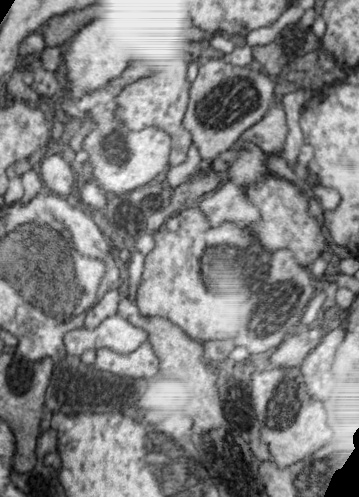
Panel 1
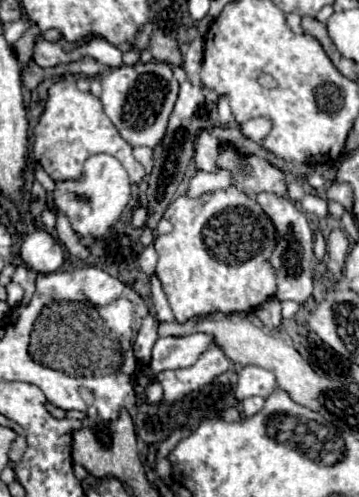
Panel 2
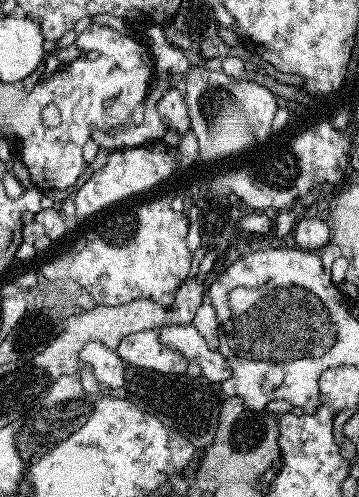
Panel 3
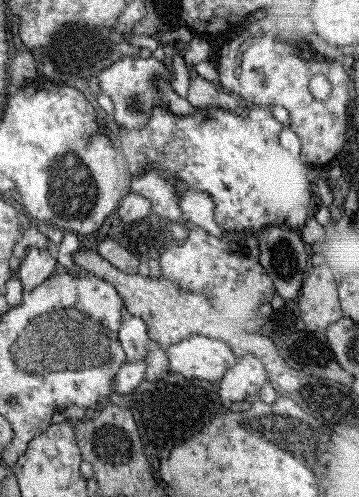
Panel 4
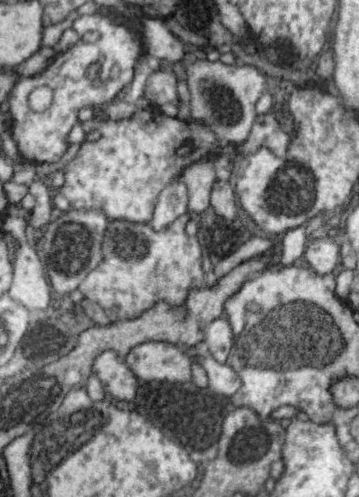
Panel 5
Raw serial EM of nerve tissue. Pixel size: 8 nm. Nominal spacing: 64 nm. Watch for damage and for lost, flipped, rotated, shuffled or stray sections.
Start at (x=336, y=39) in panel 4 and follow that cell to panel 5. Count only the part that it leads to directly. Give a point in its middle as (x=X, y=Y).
(x=6, y=35)

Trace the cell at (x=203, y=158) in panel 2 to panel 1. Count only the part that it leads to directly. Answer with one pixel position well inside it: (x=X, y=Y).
(x=251, y=165)

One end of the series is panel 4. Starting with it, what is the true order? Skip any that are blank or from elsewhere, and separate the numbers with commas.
4, 5, 3, 1, 2

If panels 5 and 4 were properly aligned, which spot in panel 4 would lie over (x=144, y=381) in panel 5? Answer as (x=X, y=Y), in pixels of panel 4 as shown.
(x=215, y=381)

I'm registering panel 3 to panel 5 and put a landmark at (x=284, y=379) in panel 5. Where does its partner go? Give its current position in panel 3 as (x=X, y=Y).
(x=280, y=371)

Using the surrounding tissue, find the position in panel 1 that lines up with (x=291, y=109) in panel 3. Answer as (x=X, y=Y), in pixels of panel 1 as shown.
(x=186, y=62)

